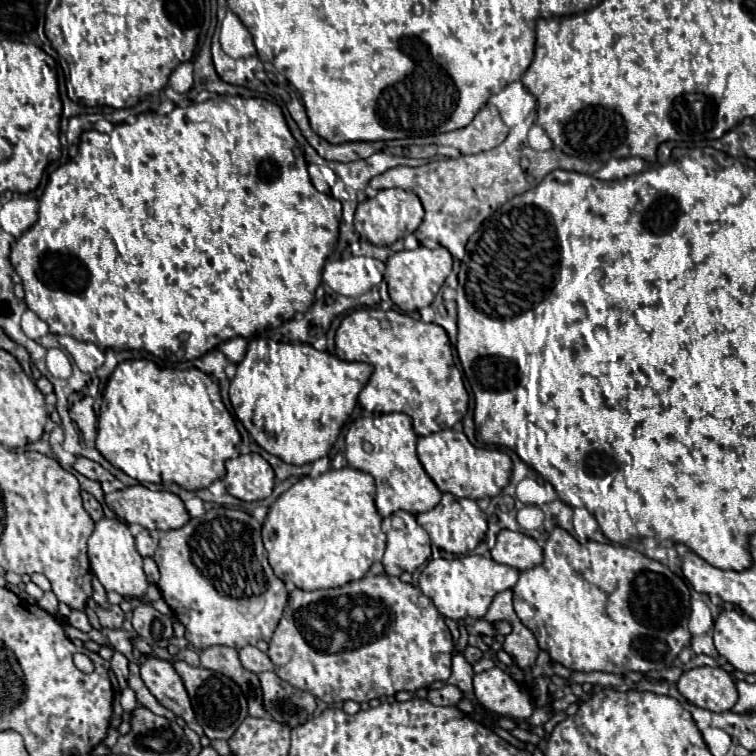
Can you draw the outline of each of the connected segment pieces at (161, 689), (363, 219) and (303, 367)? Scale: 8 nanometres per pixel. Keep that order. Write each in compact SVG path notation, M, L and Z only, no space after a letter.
M145 656L139 670L141 670L139 672L141 680L145 682L145 686L161 706L171 710L175 716L183 718L187 724L195 718L183 680L171 662L155 656Z
M389 188L381 190L375 198L369 198L357 206L355 212L355 230L361 238L377 246L389 246L407 234L413 234L423 220L423 206L413 192L403 188Z
M255 338L231 380L229 398L237 418L261 448L301 466L329 454L371 372L369 364L345 362L309 344Z

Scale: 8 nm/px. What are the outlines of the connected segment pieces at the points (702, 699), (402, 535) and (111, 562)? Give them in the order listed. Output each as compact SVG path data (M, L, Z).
M697 666L685 670L677 680L677 690L695 706L723 712L737 702L737 688L733 678L723 668Z
M397 512L403 518L405 528L395 530L391 518L383 518L383 532L387 534L387 550L383 556L385 574L401 576L403 572L415 572L423 562L431 558L429 534L417 524L415 516L409 512Z
M103 518L103 520L95 522L95 530L89 538L89 562L107 592L115 590L123 598L145 596L149 582L143 572L143 558L135 550L135 538L131 536L125 522L121 522L117 518L113 518L113 520Z

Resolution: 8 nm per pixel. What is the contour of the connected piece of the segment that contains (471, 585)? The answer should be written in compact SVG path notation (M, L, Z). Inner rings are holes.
M459 556L453 560L429 560L429 564L423 568L419 576L419 588L421 592L431 598L435 608L451 620L461 620L465 616L471 618L483 618L489 610L489 604L497 592L509 590L517 584L517 570L505 564L497 564L491 558L485 556Z

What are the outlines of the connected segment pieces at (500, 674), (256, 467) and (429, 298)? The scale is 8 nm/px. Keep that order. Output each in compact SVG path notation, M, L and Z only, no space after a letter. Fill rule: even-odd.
M491 668L473 676L473 688L477 700L491 712L509 716L515 720L527 720L533 712L533 704L527 692L501 668Z
M247 454L225 462L227 474L223 478L227 492L239 500L263 500L271 496L275 486L273 468L259 454Z
M419 246L413 252L409 252L409 250L395 252L387 260L387 270L385 270L383 276L385 276L385 282L389 286L391 300L403 312L413 312L413 310L419 310L423 306L429 306L433 302L435 294L443 286L449 272L451 272L451 254L449 254L447 248L439 246L437 250L429 250L425 246Z

